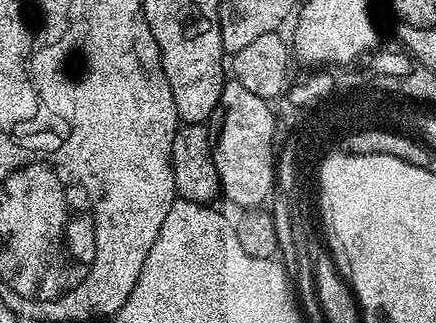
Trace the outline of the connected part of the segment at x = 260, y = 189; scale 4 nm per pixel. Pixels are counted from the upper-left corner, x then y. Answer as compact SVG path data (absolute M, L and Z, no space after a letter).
M226 82L223 93L213 110L217 131L212 136L213 164L221 179L221 195L229 198L238 209L260 208L264 199L275 191L275 161L271 157L269 135L274 132L274 108L270 100L255 97L245 86Z

